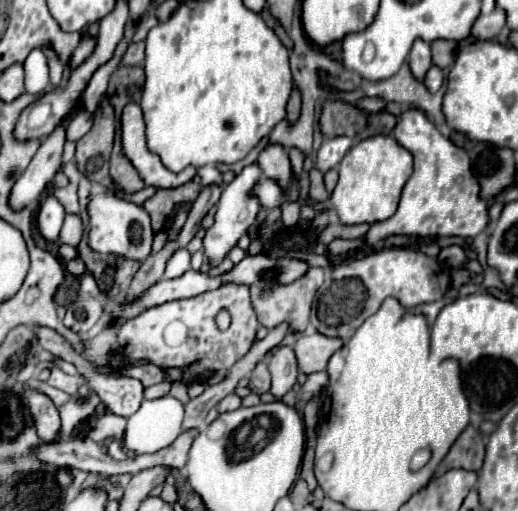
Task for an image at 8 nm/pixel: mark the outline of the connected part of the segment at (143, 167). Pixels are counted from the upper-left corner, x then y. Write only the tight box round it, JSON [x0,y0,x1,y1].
[121,104,197,188]

